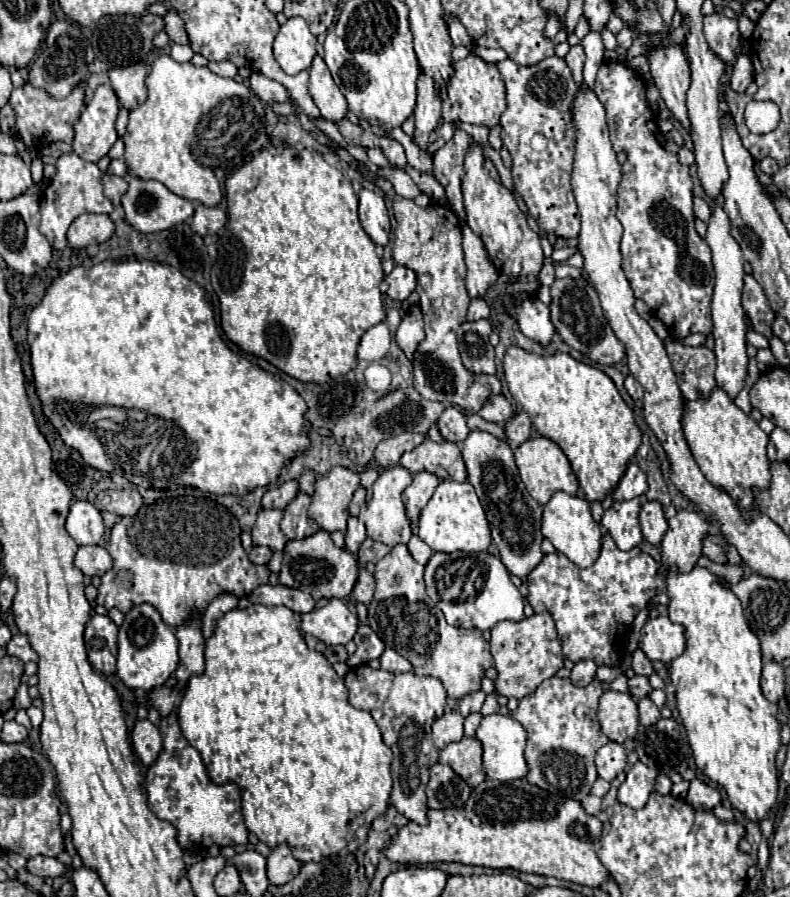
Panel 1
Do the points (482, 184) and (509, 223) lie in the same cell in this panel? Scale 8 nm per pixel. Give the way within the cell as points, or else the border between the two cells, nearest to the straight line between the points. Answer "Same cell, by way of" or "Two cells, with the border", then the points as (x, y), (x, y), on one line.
Same cell, by way of (496, 200)

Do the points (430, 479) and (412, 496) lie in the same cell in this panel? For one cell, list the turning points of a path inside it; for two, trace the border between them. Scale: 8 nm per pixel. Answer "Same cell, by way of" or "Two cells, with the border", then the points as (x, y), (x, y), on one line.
Same cell, by way of (420, 487)

